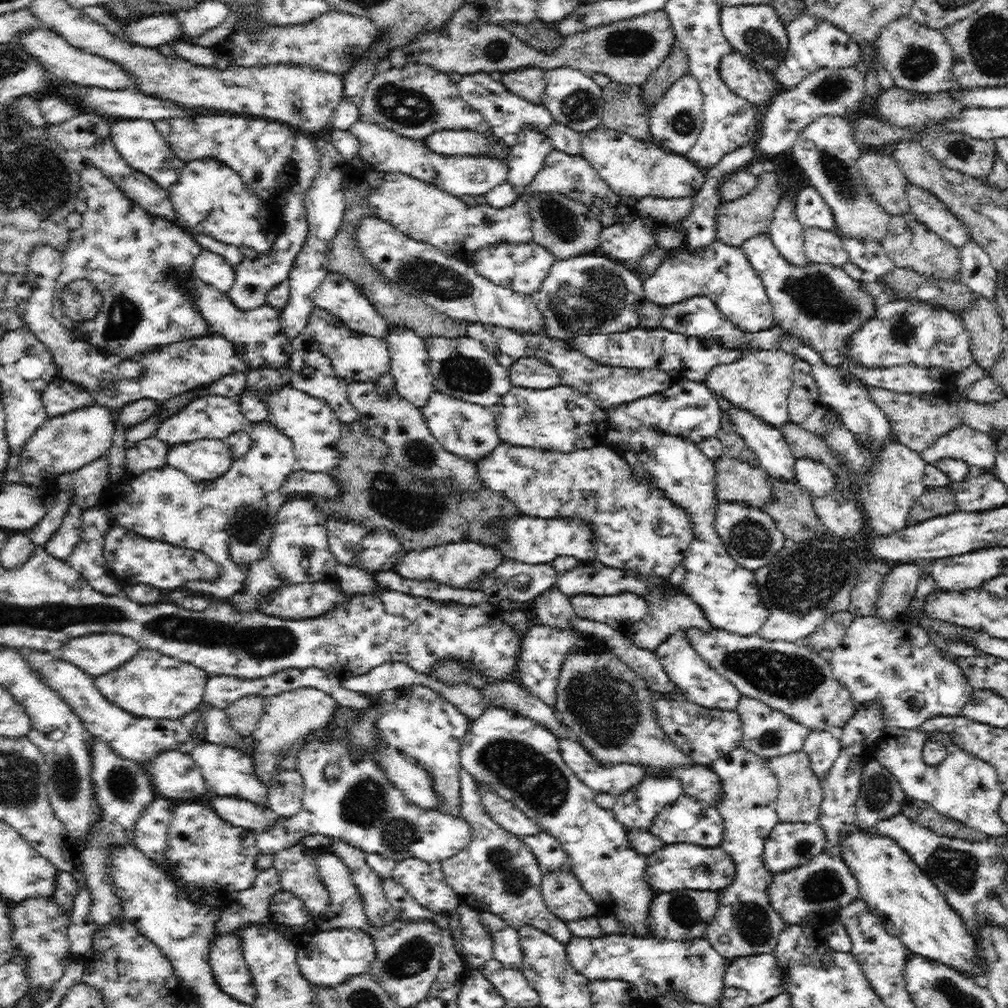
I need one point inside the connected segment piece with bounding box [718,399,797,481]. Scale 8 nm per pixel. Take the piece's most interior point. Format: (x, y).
(768, 443)

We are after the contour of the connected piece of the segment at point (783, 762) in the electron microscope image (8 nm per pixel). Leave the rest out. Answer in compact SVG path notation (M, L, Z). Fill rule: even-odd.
M800 750L770 758L768 762L779 781L779 798L776 800L779 822L806 824L816 822L819 819L820 803L823 802L823 787L822 779L816 777L810 767L808 755Z

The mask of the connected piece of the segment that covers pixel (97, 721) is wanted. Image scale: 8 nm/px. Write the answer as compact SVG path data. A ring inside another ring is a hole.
M30 649L23 653L29 666L32 666L32 670L40 675L41 682L48 683L48 687L56 691L56 694L68 703L70 710L77 718L80 718L91 736L108 743L108 746L112 747L112 750L122 759L144 764L162 749L180 749L191 753L195 746L206 742L204 719L201 718L197 709L176 720L137 717L108 700L95 687L94 677L72 664L71 661L53 658L49 652L38 649Z

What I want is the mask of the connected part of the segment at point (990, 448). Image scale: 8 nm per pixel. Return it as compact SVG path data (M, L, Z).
M963 426L948 432L920 456L928 464L942 459L964 460L978 473L992 472L995 467L995 444L992 435Z

